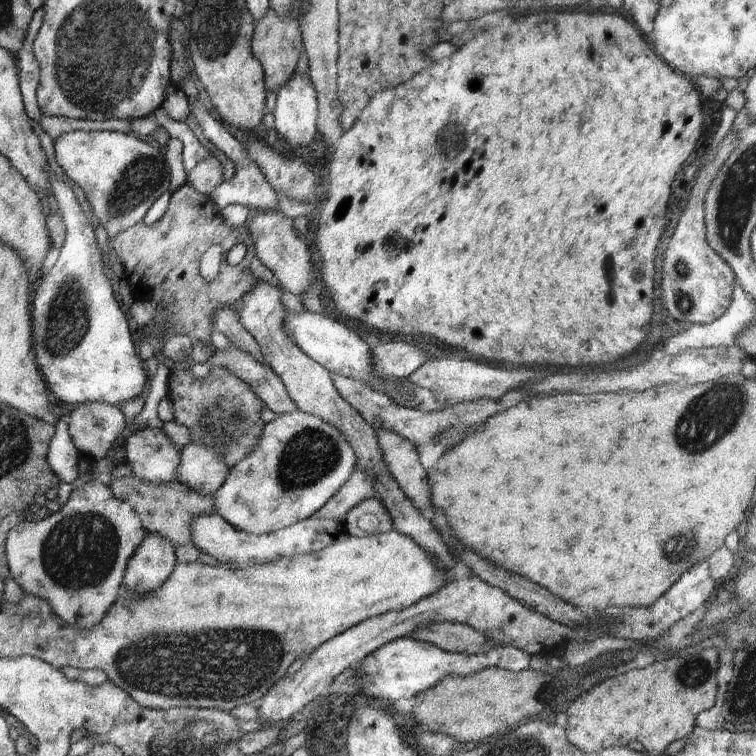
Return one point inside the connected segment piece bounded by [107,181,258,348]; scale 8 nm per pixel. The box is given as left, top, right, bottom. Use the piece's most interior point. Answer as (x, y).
(161, 261)

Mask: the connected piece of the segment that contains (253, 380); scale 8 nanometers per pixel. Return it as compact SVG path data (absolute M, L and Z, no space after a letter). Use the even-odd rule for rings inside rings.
M231 344L227 350L213 351L210 362L242 380L272 412L280 415L298 410L277 374L267 364L257 362L248 352Z

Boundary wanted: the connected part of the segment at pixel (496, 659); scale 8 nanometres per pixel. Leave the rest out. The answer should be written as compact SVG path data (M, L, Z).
M403 637L371 653L360 662L358 676L362 678L362 688L368 697L388 700L393 704L396 700L416 697L427 692L444 678L468 677L474 672L481 672L491 667L499 667L508 671L523 672L529 667L531 656L526 652L513 647L494 647L486 653L448 653L429 643Z

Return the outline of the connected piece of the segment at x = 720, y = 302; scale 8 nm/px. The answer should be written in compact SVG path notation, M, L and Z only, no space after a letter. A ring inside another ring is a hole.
M732 131L728 132L724 142L718 146L714 158L706 161L702 170L696 176L690 200L677 220L677 226L668 242L668 248L664 252L664 266L662 270L662 302L668 308L670 320L678 322L690 322L690 324L708 324L720 318L728 310L733 299L734 274L730 265L713 248L710 248L706 238L704 226L704 200L716 172L724 164L732 150L736 150L736 136Z

